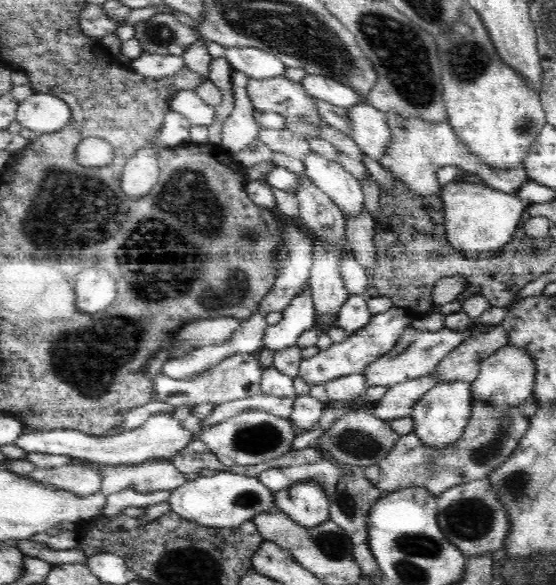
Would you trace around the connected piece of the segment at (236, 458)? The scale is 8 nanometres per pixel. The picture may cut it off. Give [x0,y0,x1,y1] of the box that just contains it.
[200,409,295,467]

